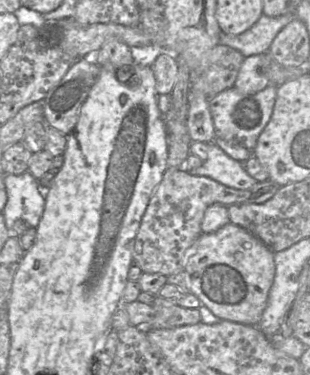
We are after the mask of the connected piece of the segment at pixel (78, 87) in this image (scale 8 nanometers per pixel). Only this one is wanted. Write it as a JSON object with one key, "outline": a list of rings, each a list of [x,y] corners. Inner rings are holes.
{"outline":[[[93,58],[75,61],[43,100],[45,123],[64,135],[70,134],[101,70]]]}

